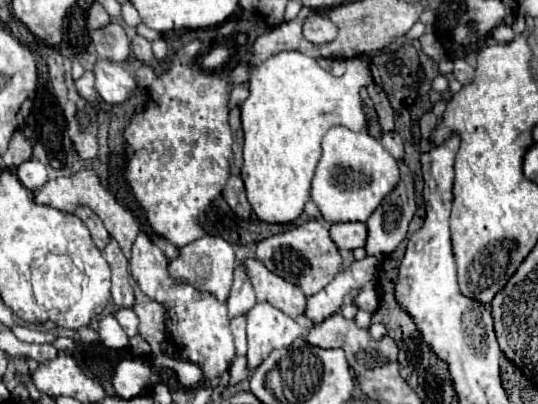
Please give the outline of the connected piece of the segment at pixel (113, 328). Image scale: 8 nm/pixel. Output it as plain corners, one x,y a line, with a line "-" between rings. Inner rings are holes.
108,314
100,320
100,340
108,346
108,348
126,348
128,346
128,336
124,332
124,328
118,324
118,320

